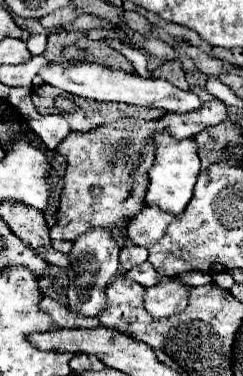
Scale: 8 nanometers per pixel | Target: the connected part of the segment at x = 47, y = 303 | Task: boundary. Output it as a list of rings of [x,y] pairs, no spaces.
[[[44,296],[42,298],[42,304],[38,304],[42,308],[42,312],[46,312],[52,320],[52,324],[56,328],[98,328],[98,318],[84,318],[84,316],[78,316],[74,312],[70,312],[68,306],[60,304],[58,300],[50,298],[50,296]]]

